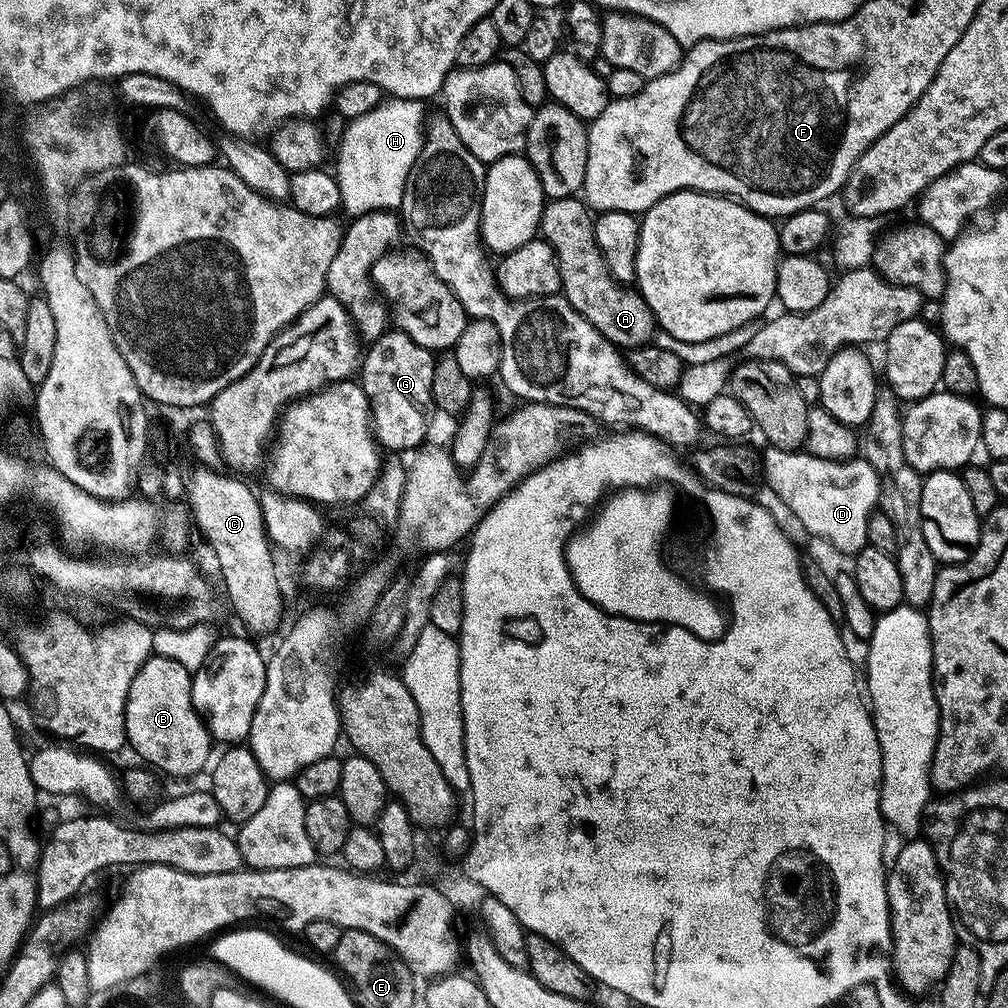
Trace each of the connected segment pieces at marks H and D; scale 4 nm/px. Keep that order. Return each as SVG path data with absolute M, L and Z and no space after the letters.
M385 99L370 114L347 121L336 156L334 175L340 187L340 208L355 218L367 212L399 209L406 178L422 150L426 136L425 101Z
M771 446L765 447L765 452L763 456L762 452L762 480L772 487L772 492L789 508L790 511L796 515L796 520L805 528L808 532L813 532L816 536L821 536L824 540L829 540L834 547L840 552L849 552L849 554L855 554L863 550L863 548L869 547L868 542L868 527L870 526L870 518L873 513L877 511L878 505L880 503L880 481L882 479L881 473L874 470L874 466L870 466L867 460L863 458L853 458L850 460L827 460L826 458L818 458L817 456L812 456L807 450L793 450L790 448L774 448Z

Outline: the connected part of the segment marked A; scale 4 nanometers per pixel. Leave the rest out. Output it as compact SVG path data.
M576 196L549 199L540 219L539 235L556 255L563 299L568 300L582 318L591 322L609 342L624 350L637 348L653 339L658 325L650 306L646 306L639 291L617 284L608 273L598 250L593 213L583 199Z

